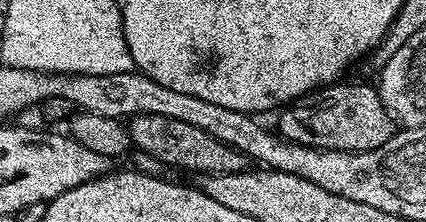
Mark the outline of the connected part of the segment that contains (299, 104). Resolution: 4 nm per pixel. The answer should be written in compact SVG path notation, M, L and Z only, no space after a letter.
M343 83L328 84L314 92L308 92L306 96L301 96L290 106L284 107L278 113L278 116L280 115L279 125L277 125L279 135L284 140L292 140L310 148L324 148L334 152L368 152L377 150L377 146L385 146L385 142L389 142L389 138L395 135L397 124L391 113L387 111L387 107L383 105L378 87L374 83Z

